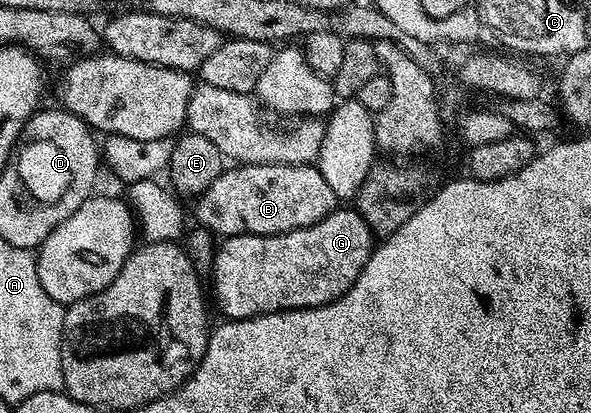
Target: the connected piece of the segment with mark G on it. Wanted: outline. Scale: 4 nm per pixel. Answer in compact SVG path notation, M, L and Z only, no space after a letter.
M336 209L331 211L321 221L317 221L308 227L302 227L296 231L290 231L284 235L228 235L218 244L217 252L214 254L213 272L215 271L215 299L219 302L219 307L224 311L228 320L252 319L258 315L268 315L274 311L300 311L302 307L320 307L326 303L332 303L341 298L342 295L361 277L365 265L369 261L372 251L377 246L376 236L373 234L371 226L365 221L365 217L359 215L358 210L342 211Z

